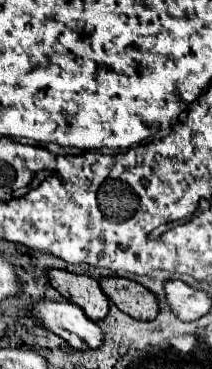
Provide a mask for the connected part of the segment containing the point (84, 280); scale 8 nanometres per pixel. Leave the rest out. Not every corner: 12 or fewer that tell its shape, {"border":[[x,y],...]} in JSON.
{"border":[[51,268],[47,278],[87,318],[101,320],[109,300],[91,276]]}

